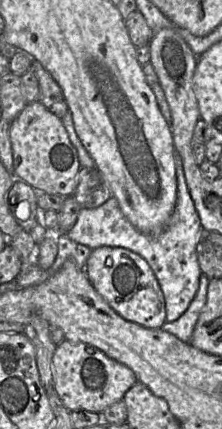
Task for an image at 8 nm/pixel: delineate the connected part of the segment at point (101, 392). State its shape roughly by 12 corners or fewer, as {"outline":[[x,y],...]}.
{"outline":[[64,340],[53,388],[72,411],[103,413],[135,373],[88,343]]}

